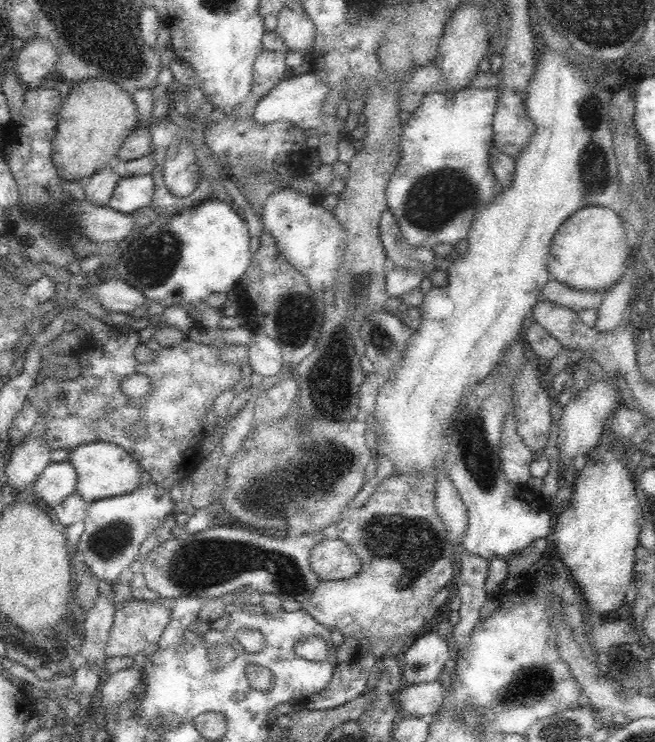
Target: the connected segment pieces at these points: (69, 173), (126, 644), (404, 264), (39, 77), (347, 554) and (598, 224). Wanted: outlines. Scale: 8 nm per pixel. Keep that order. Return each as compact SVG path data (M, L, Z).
M82 80L71 88L58 111L58 126L51 140L51 159L64 181L81 182L109 166L114 157L136 160L153 152L150 130L138 127L138 111L130 92L109 80Z
M133 599L124 605L117 604L117 614L114 616L106 643L106 658L113 659L116 656L118 658L124 656L133 658L136 654L141 654L143 647L147 644L160 642L163 630L170 623L172 609L172 601L169 600L150 602Z
M388 208L382 212L382 220L380 219L379 223L384 250L389 259L394 261L396 268L422 269L423 272L427 272L428 281L429 276L435 270L432 262L436 256L432 249L410 246L398 227L396 217L392 212L388 212Z
M29 41L18 56L15 71L24 87L40 87L46 81L46 74L56 69L56 62L58 53L50 43Z
M337 537L317 541L310 552L309 563L320 581L346 580L361 569L358 555Z
M588 206L586 208L581 208L578 212L574 212L572 216L556 232L556 236L554 236L554 240L552 241L549 256L550 258L546 262L548 273L550 278L556 279L558 282L565 284L568 288L573 288L574 290L579 291L588 291L588 292L603 292L610 286L617 283L619 278L622 278L628 272L626 268L626 263L630 260L630 256L634 253L634 247L630 246L630 243L627 239L627 232L625 229L624 220L619 213L614 212L614 209L606 208L602 206Z

